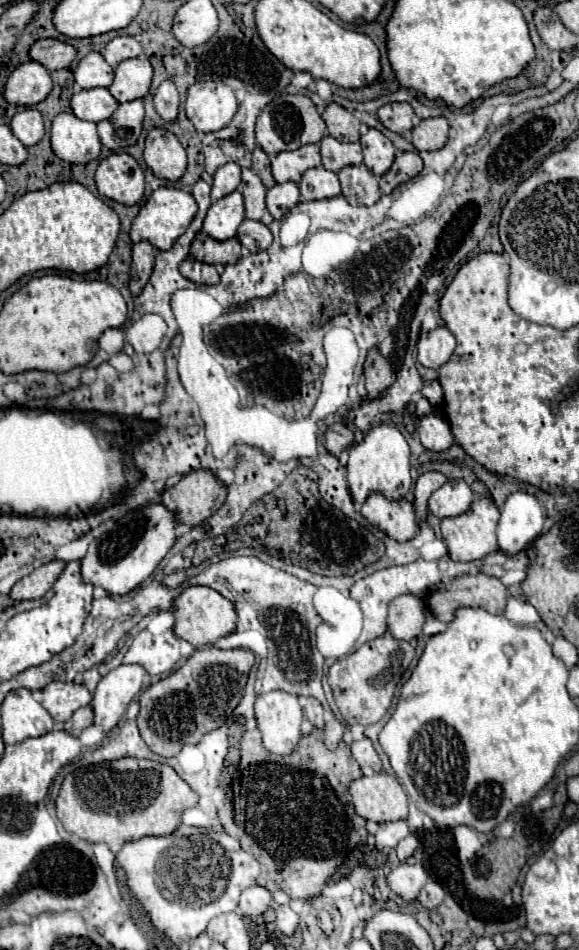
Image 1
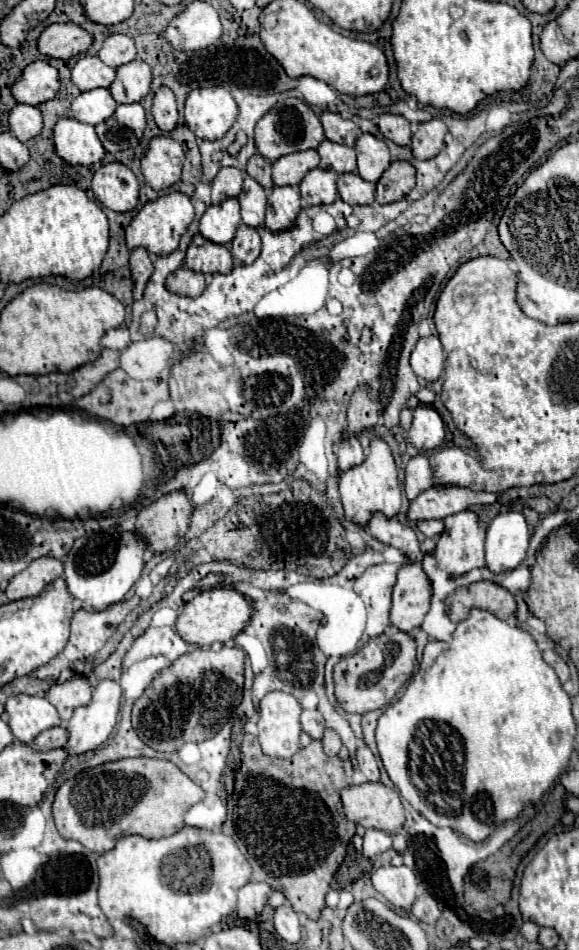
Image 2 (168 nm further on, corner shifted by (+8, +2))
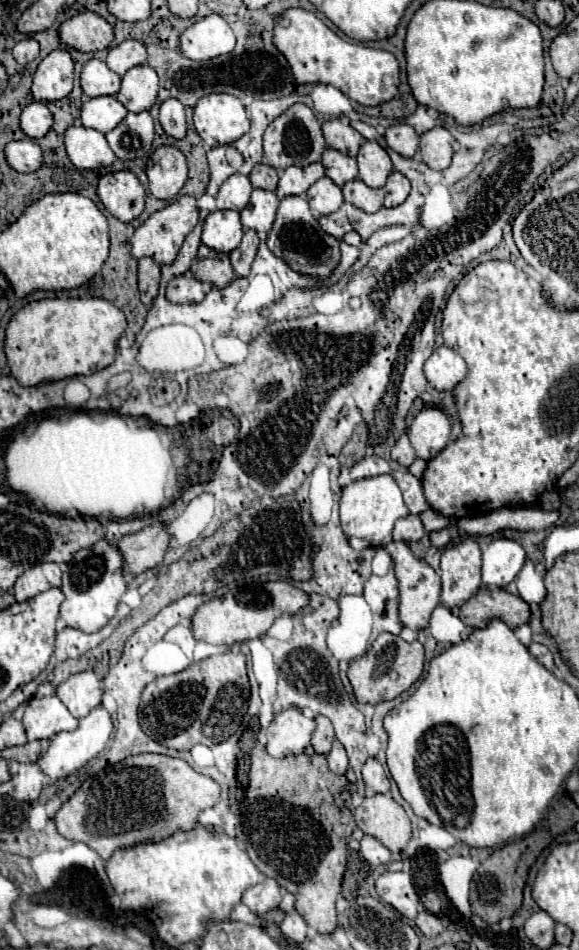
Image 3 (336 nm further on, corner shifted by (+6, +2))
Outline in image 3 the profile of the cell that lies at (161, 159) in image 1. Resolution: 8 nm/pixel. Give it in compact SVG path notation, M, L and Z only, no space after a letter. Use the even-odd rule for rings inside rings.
M160 146L148 160L146 174L150 180L150 192L158 200L172 200L186 182L188 166L180 150L172 146Z

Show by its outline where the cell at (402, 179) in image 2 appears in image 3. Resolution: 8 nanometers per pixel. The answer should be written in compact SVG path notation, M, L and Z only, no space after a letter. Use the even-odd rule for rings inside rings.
M392 172L388 176L388 182L384 184L382 190L386 194L386 198L384 198L384 206L386 208L400 206L408 198L408 194L410 194L410 182L408 182L408 178L404 174Z

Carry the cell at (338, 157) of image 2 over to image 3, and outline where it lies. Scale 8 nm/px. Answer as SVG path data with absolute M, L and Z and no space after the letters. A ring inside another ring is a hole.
M326 148L324 154L322 154L322 166L326 170L326 176L338 186L344 186L346 182L358 178L356 160L348 154L338 152L338 150Z

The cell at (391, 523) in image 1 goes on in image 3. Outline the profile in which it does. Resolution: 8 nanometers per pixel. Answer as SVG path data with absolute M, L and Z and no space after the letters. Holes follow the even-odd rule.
M390 542L386 544L396 568L396 578L400 584L400 622L410 630L422 630L428 626L432 610L440 602L440 576L422 560L418 560L406 542Z

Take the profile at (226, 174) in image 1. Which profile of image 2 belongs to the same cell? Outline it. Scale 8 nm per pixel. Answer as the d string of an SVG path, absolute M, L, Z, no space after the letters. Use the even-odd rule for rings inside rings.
M224 166L224 170L218 170L216 178L210 182L212 188L212 204L220 204L226 198L234 198L242 190L244 172L232 166Z

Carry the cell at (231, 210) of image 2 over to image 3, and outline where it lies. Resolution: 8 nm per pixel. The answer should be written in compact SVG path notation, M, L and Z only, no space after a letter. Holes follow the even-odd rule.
M218 210L208 214L204 222L202 242L218 250L222 254L230 254L242 240L242 224L240 224L240 212L236 210Z

